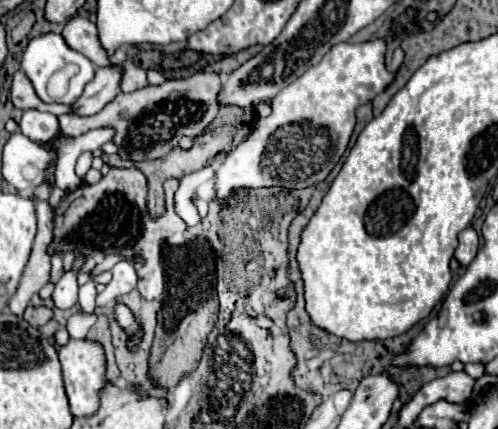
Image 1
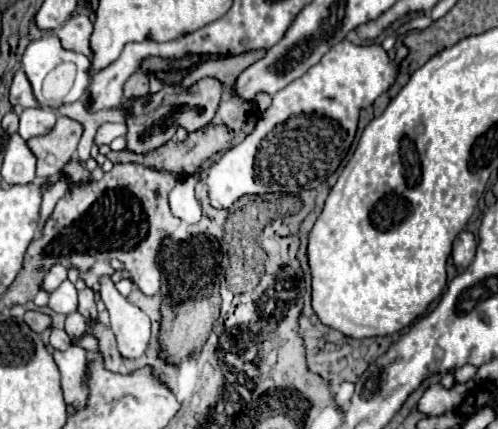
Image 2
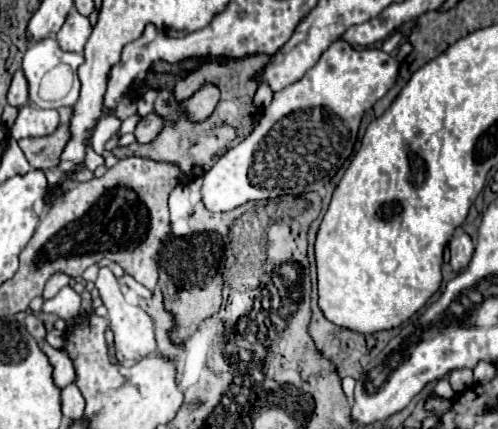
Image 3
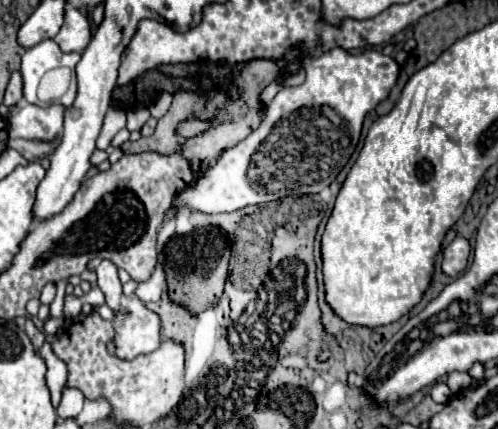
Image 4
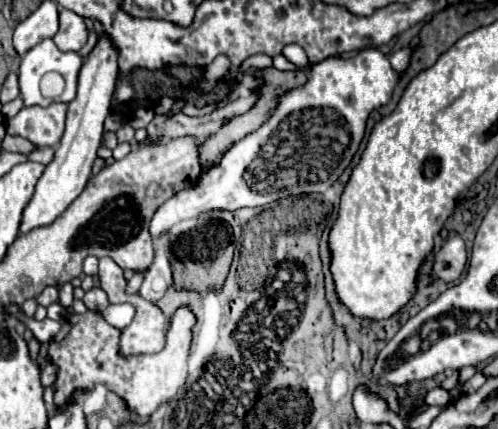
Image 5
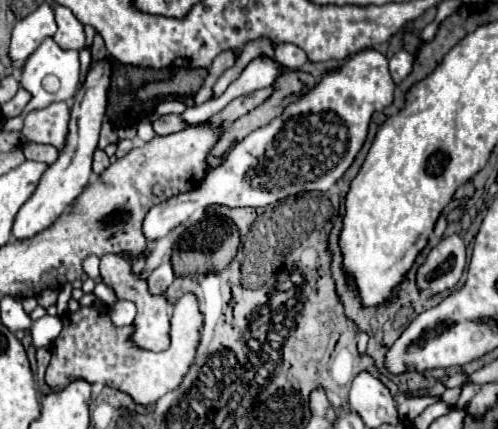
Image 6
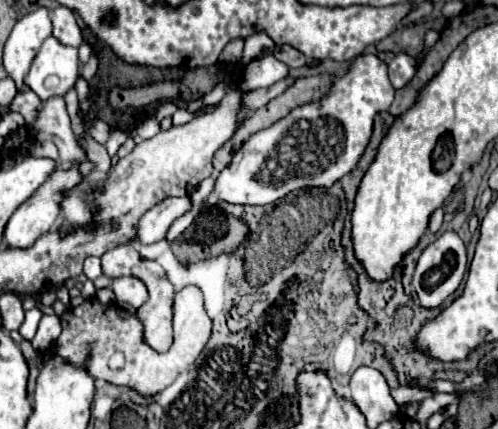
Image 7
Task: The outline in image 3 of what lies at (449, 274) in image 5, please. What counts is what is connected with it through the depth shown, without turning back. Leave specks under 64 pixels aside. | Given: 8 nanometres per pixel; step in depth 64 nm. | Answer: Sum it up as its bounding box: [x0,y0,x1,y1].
[450,232,474,272]

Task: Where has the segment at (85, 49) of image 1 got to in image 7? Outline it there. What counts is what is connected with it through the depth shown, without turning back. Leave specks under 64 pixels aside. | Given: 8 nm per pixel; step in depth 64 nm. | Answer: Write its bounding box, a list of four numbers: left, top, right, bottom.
[50,6,84,48]

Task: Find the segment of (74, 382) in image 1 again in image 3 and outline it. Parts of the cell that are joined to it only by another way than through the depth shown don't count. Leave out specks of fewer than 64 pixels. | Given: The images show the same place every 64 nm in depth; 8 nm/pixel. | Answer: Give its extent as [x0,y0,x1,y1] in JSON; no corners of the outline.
[44,346,76,388]

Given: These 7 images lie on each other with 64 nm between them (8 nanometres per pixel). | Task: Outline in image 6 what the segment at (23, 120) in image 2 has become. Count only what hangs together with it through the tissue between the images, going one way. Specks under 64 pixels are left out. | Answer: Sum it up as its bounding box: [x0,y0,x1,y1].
[22,102,68,146]

